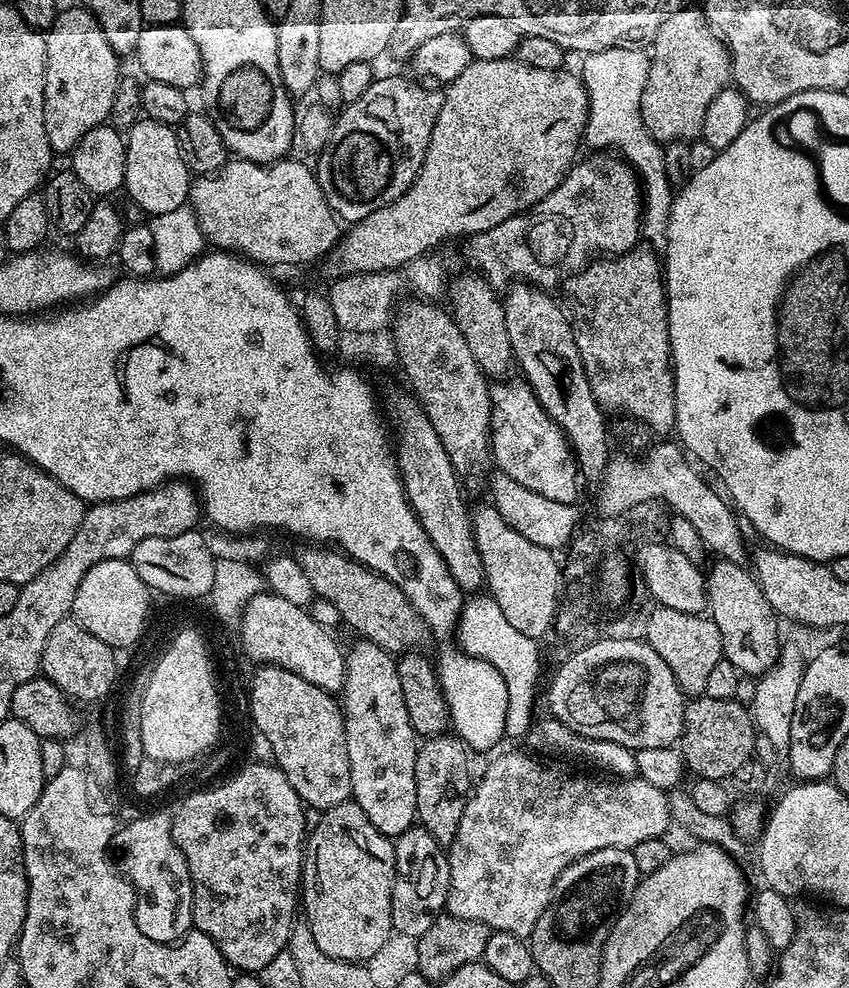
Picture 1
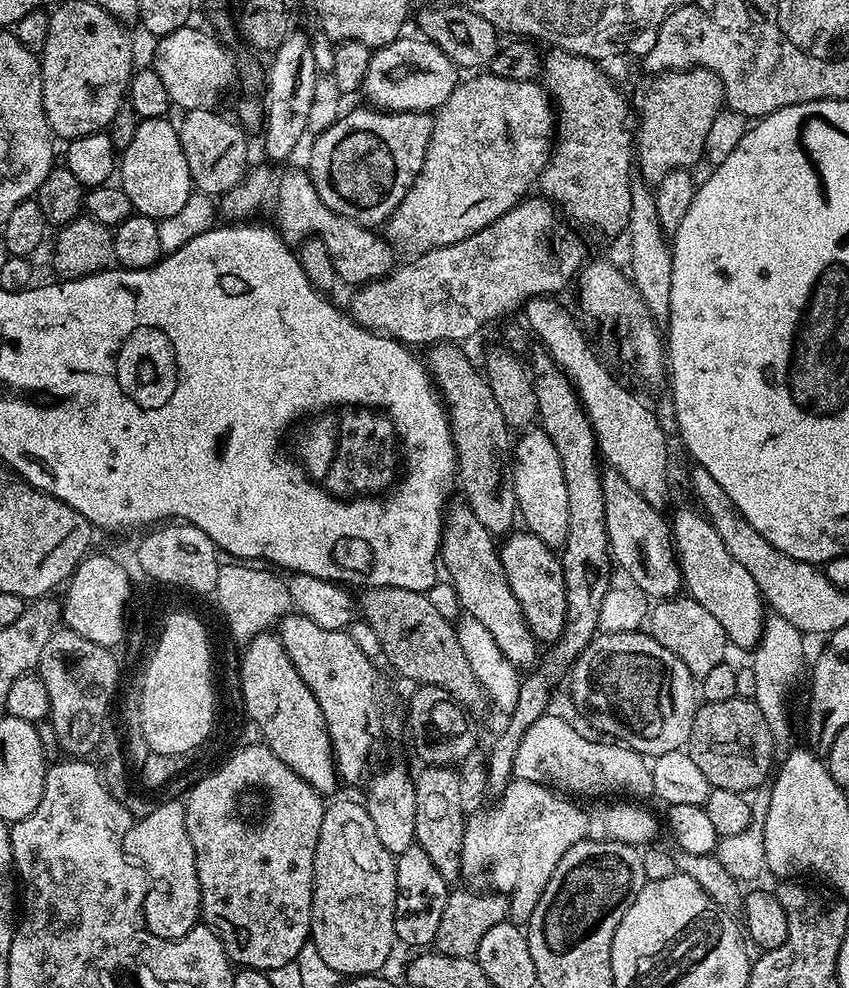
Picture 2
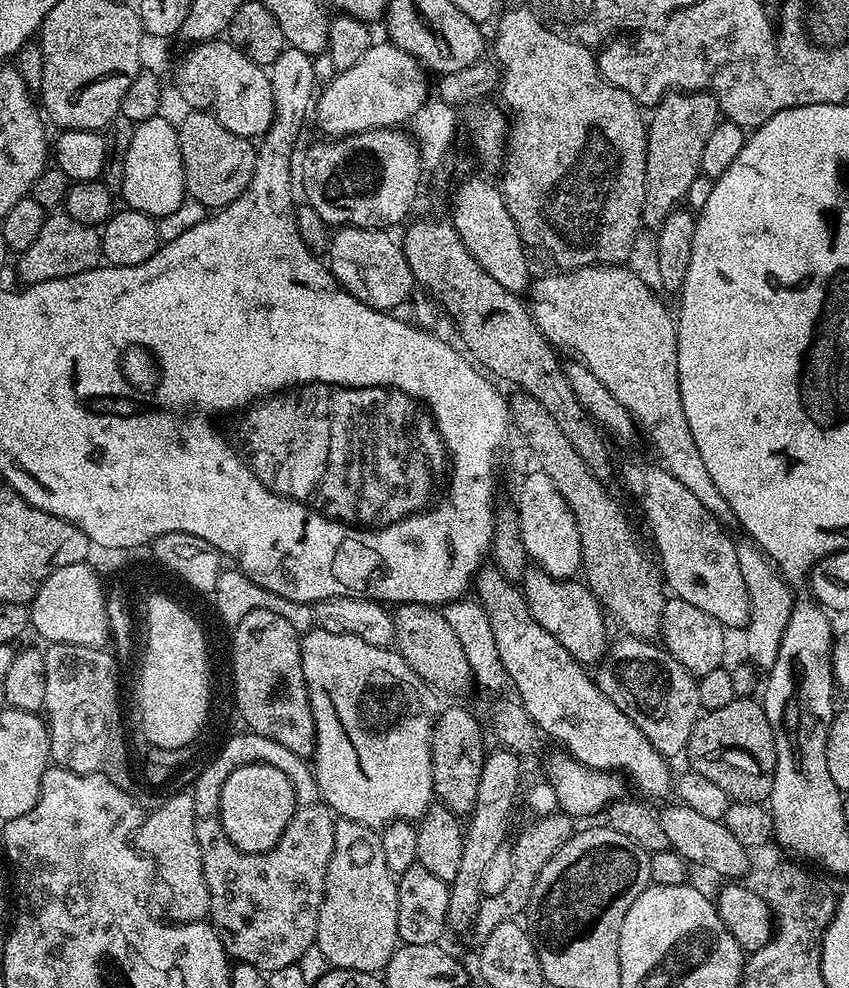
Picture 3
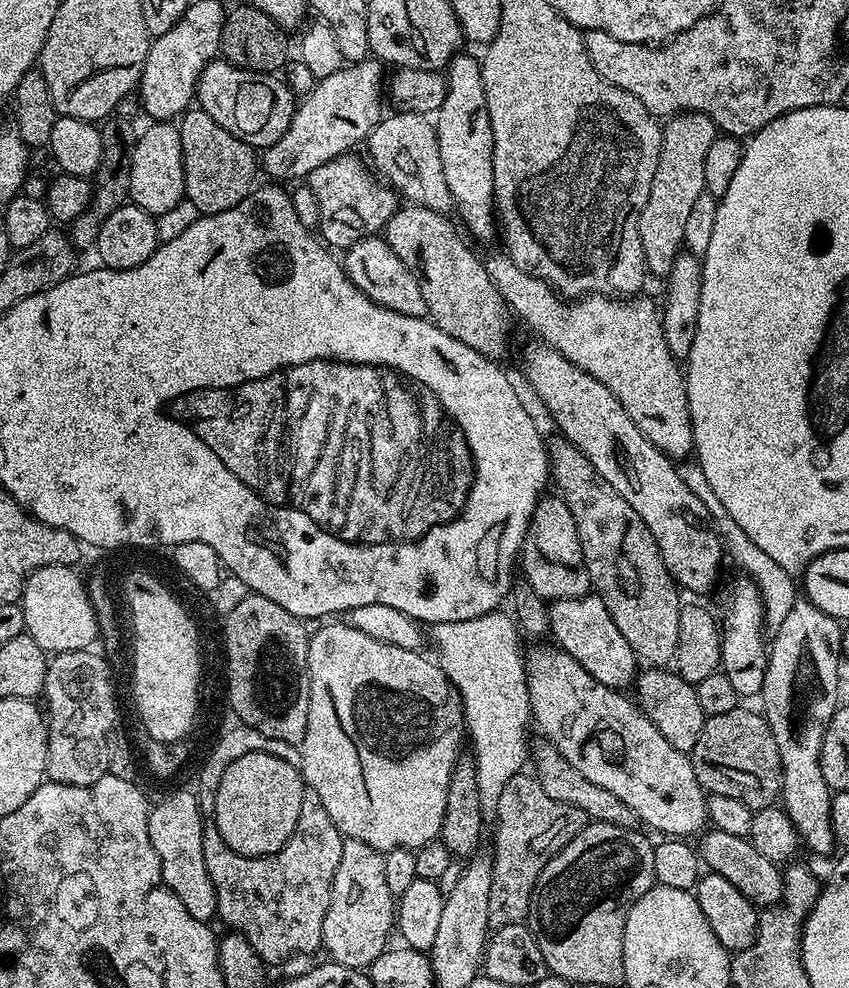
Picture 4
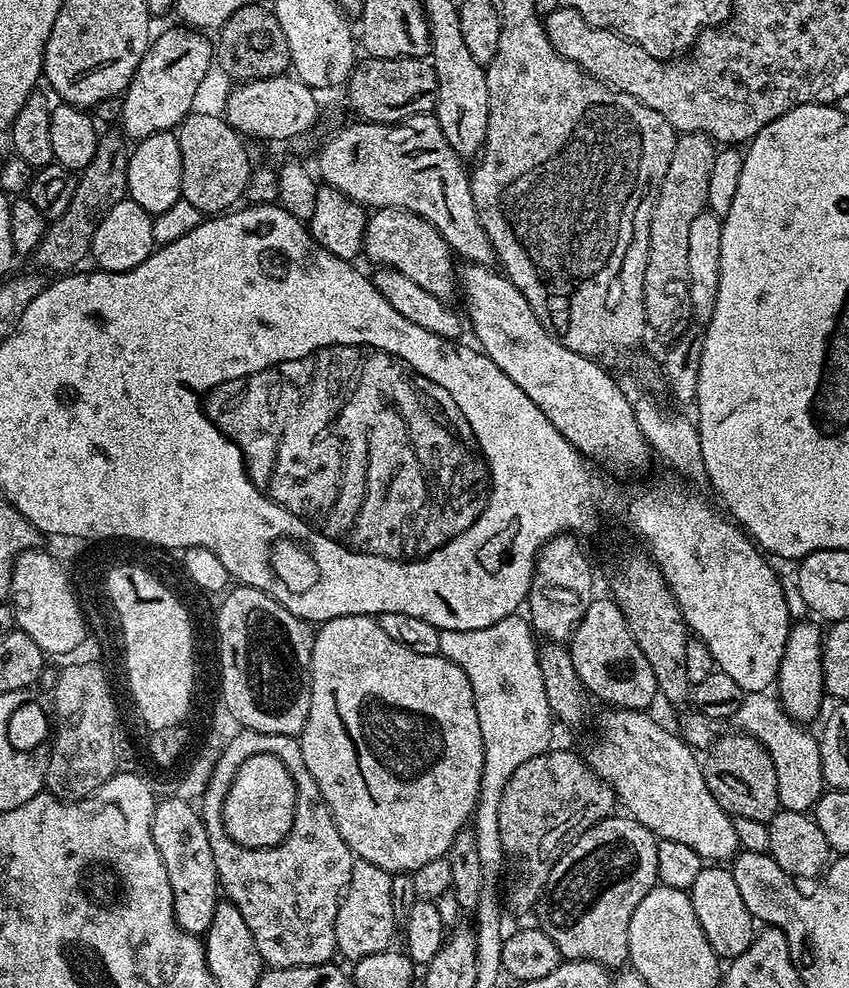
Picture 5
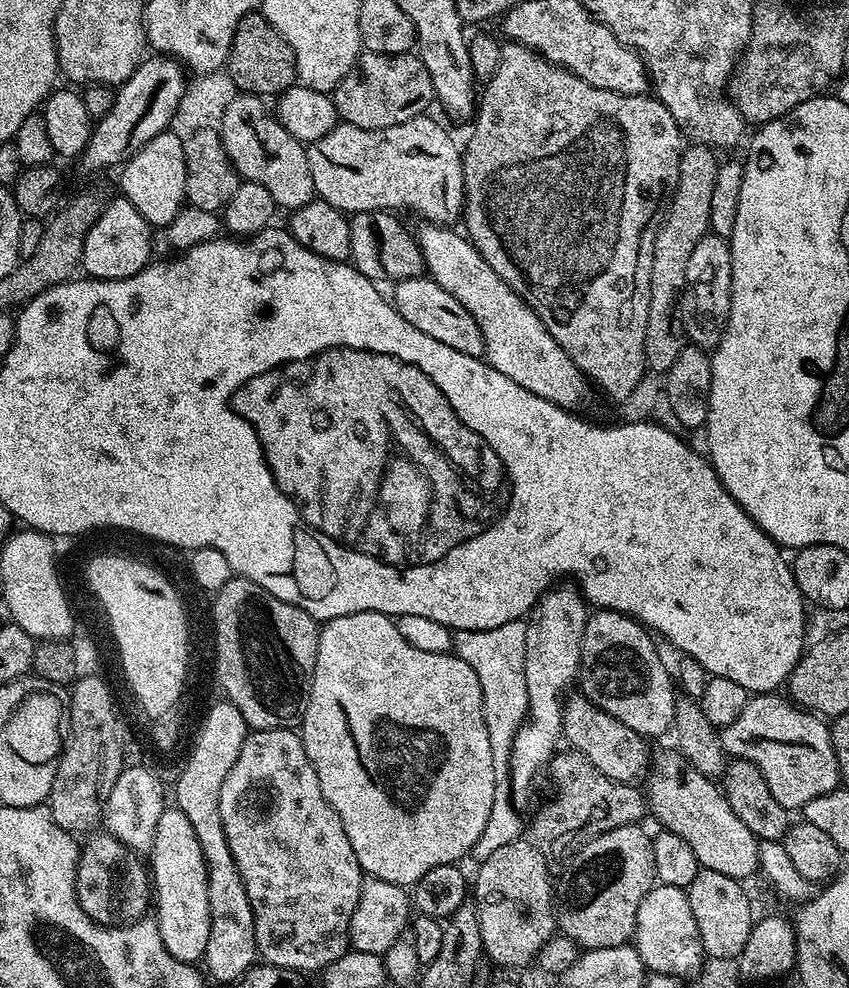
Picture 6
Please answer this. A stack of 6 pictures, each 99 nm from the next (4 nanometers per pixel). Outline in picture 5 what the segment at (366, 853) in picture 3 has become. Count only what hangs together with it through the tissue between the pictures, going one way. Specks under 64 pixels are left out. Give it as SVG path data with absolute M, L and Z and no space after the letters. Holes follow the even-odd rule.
M357 859L352 865L350 882L340 901L338 918L334 926L336 951L348 962L366 958L366 954L389 951L392 935L398 932L394 920L394 906L390 902L390 882L392 876L386 870L370 862Z

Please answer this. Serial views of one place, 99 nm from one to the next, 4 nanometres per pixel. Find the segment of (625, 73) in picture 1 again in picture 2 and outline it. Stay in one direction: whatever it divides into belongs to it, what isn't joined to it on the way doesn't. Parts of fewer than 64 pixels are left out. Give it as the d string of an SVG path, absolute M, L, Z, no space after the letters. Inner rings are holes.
M633 183L630 190L630 218L626 229L626 237L632 243L632 268L630 279L646 302L648 312L652 315L660 329L667 329L670 322L670 274L672 273L672 250L666 233L662 230L658 210L656 209L656 193L647 183Z

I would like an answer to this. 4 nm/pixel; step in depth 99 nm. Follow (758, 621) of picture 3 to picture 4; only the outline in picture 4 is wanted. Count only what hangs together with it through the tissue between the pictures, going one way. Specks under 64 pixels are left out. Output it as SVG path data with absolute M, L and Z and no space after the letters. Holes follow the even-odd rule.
M688 460L681 463L678 466L678 470L679 476L683 482L685 482L686 486L689 486L690 490L698 496L698 500L706 506L710 522L717 535L721 537L727 557L730 560L733 559L737 566L745 571L743 573L747 576L747 579L755 582L759 594L763 599L765 627L769 631L775 632L797 602L798 586L795 579L789 575L786 570L783 570L780 561L774 559L771 553L759 549L759 547L747 537L742 526L727 513L726 506L722 506L718 494L714 493L714 490L711 489L710 482L706 482L706 474L702 473L702 468L699 466L699 463Z

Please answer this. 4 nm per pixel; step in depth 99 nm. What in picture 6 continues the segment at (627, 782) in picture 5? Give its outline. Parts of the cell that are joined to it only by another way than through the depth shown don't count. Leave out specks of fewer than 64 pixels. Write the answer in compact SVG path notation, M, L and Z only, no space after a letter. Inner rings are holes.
M671 750L664 757L661 758L660 764L653 763L651 765L650 771L646 776L646 808L650 813L650 816L653 816L654 819L660 823L659 827L665 832L673 832L678 834L678 838L682 838L689 844L689 846L694 850L695 856L698 858L701 868L709 868L710 870L718 870L718 874L726 874L730 878L744 882L747 881L747 876L757 875L759 869L759 844L760 841L757 840L756 835L750 830L746 830L745 824L742 822L742 818L738 818L738 814L734 814L734 810L730 810L730 802L726 802L724 797L721 785L717 783L715 779L711 776L704 776L698 769L692 767L683 756L680 755L679 751Z

